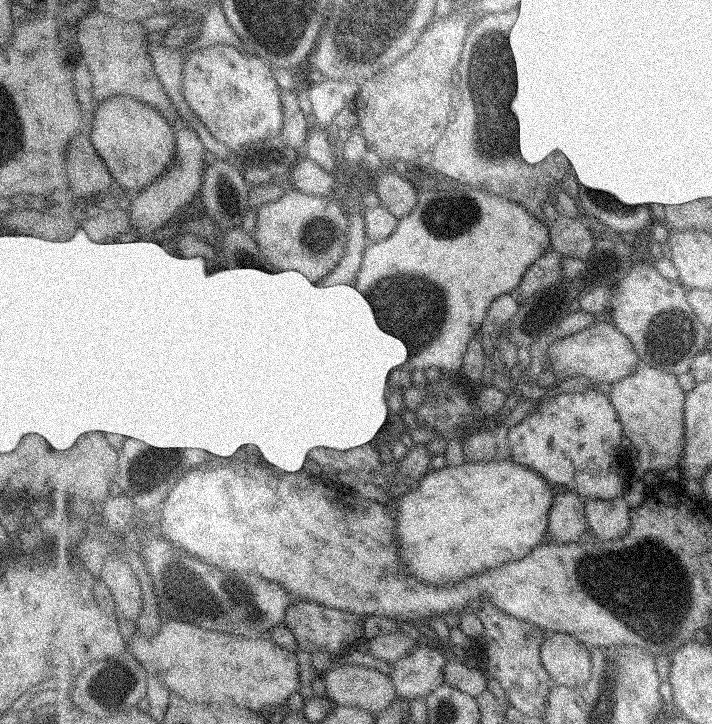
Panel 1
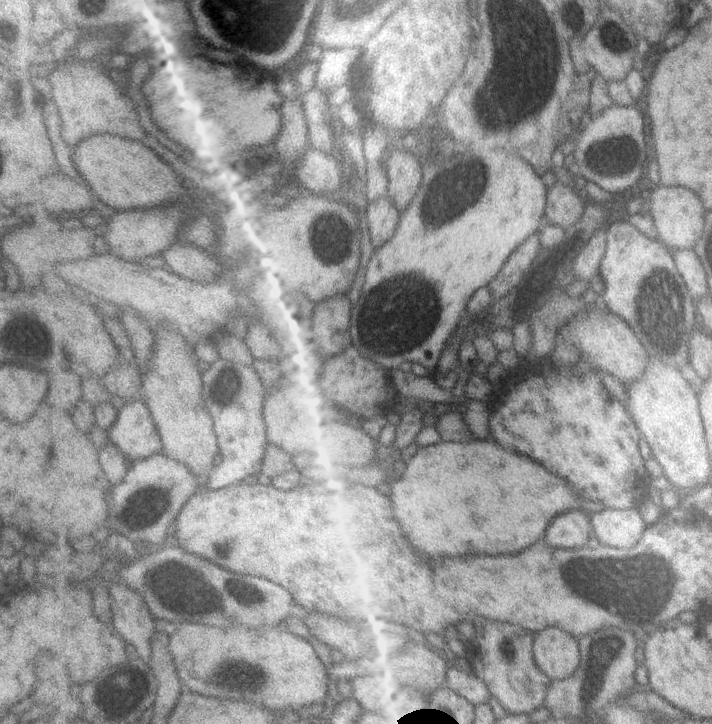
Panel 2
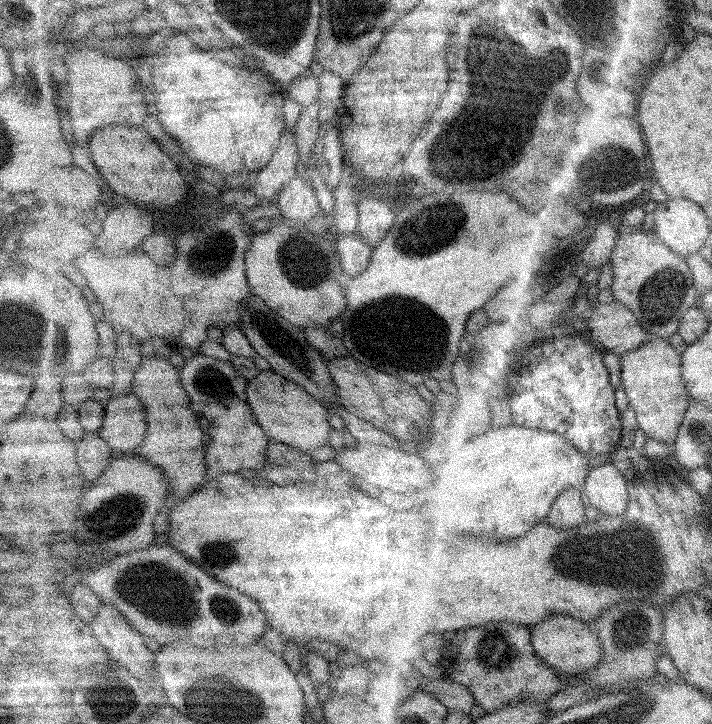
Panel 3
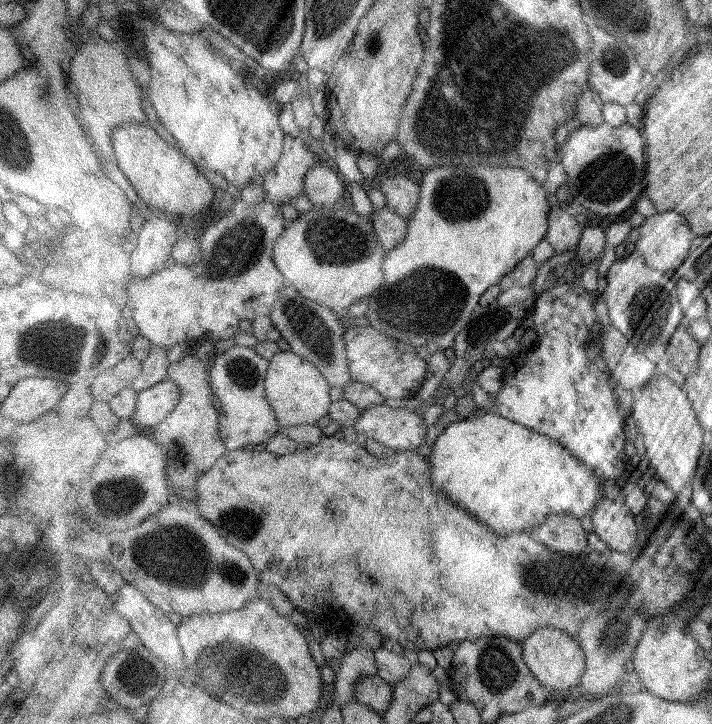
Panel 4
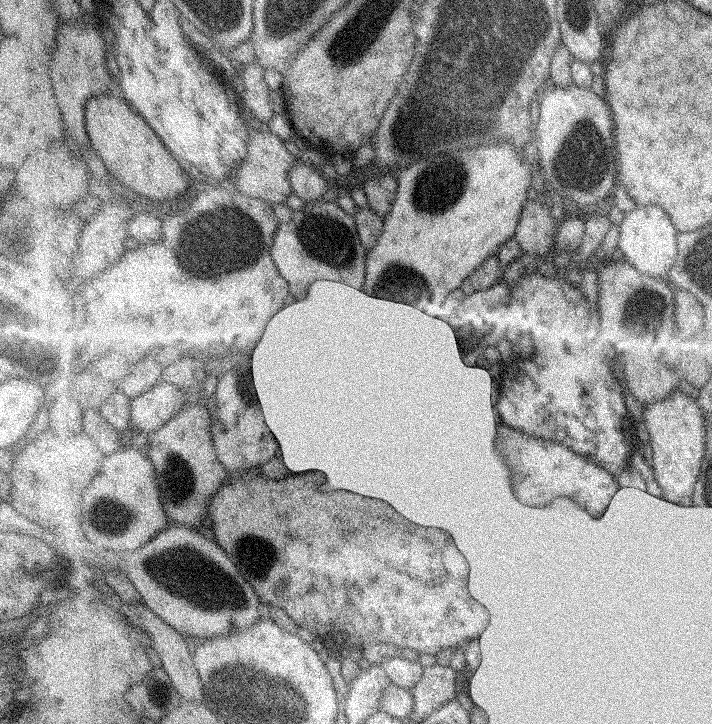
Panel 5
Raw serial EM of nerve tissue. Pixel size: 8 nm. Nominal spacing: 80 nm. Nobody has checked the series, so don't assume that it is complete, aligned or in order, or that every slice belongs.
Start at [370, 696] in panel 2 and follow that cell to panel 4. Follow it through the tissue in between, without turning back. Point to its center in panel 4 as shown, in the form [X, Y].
[376, 693]

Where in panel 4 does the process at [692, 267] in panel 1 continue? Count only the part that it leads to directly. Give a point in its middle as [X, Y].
[666, 240]

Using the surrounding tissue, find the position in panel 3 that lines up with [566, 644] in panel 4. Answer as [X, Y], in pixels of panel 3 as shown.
[581, 625]

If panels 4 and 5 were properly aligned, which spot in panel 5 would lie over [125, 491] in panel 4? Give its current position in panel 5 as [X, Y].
[134, 509]

